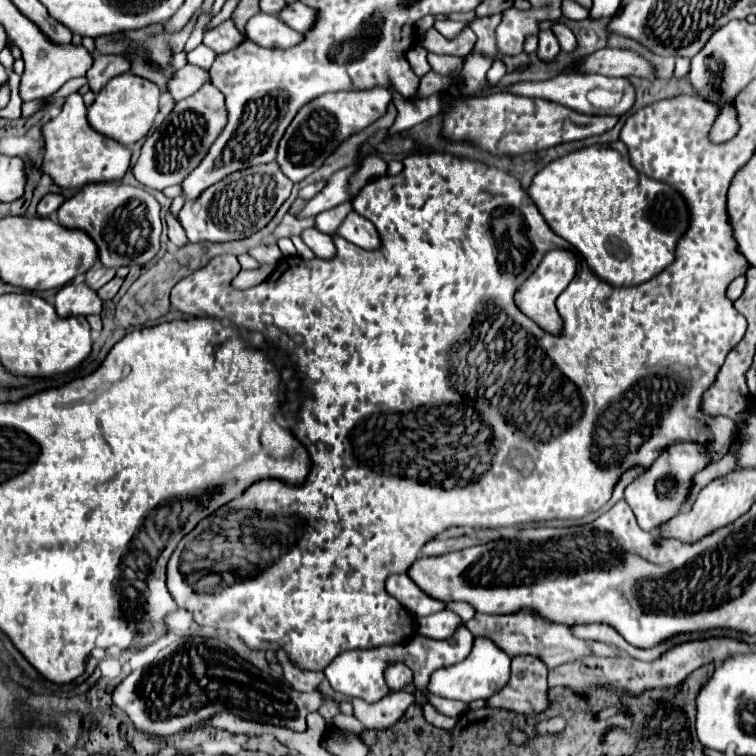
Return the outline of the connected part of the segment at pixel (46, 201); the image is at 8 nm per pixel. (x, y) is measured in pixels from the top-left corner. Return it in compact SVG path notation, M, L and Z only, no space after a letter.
M47 194L47 196L37 204L37 216L47 218L47 216L51 216L61 204L63 204L63 196L59 196L59 194Z

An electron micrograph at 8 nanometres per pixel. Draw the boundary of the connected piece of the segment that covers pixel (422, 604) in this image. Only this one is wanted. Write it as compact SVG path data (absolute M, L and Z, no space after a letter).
M407 574L389 576L385 582L385 588L413 616L427 616L427 614L433 614L433 612L439 612L445 608L445 602L439 602L439 600L427 596Z

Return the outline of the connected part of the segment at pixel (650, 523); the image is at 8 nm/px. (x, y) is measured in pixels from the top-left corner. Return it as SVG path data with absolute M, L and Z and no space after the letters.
M671 444L661 452L661 456L653 462L649 470L645 470L633 484L625 490L625 500L631 506L637 524L647 530L655 530L661 524L669 522L673 516L681 512L685 504L689 504L689 492L693 488L693 476L701 472L711 462L707 448L701 444Z

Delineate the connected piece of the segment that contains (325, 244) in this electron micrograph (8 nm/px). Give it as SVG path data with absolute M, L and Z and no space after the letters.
M315 228L303 230L301 240L315 252L317 258L333 258L335 256L335 244L331 240L331 234L323 234Z

